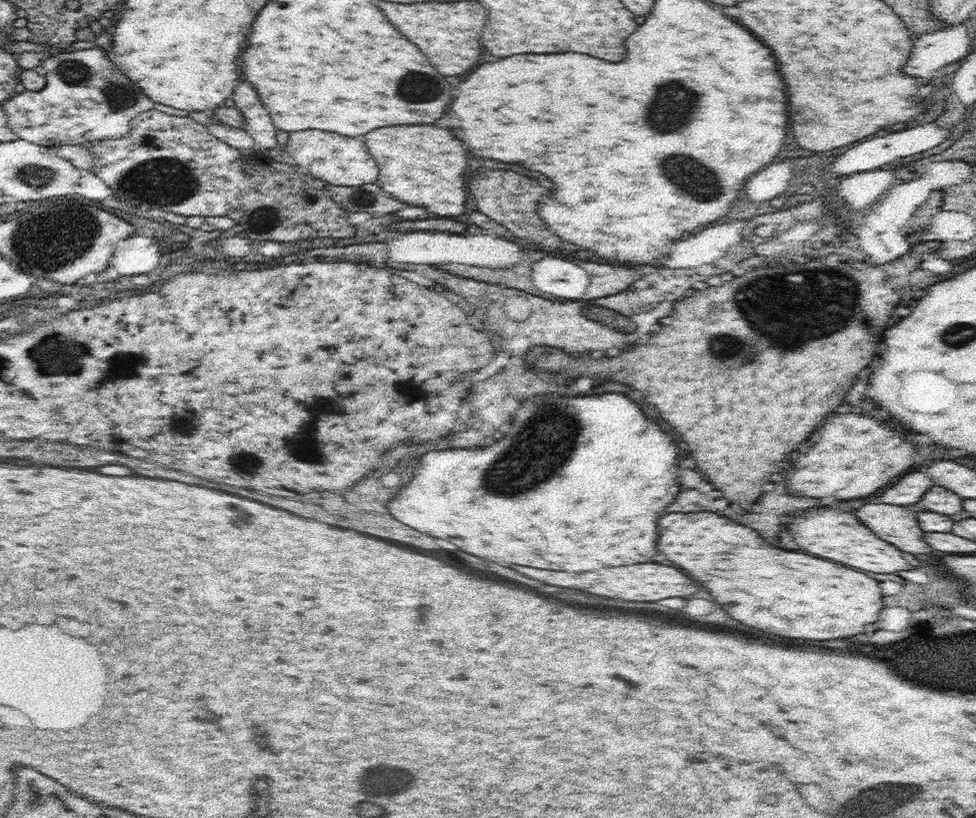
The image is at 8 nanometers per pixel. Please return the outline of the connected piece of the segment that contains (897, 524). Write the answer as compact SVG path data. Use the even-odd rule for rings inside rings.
M864 504L856 510L856 516L878 538L884 538L902 552L910 552L920 558L920 554L930 552L930 546L923 539L923 530L918 526L914 506Z

